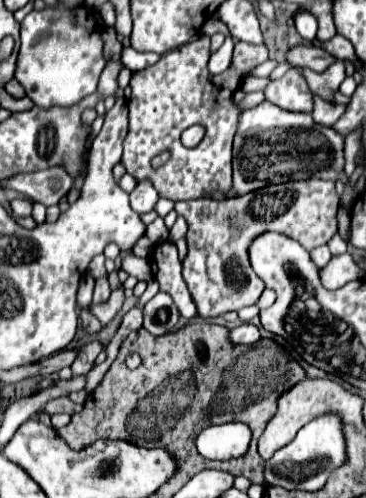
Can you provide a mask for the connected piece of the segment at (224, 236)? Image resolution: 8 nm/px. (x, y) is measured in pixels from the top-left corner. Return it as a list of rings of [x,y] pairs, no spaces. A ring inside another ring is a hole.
[[[322,179],[270,185],[222,201],[196,199],[176,203],[174,209],[188,223],[188,255],[182,263],[182,277],[190,287],[200,317],[220,317],[258,301],[264,283],[250,267],[248,249],[252,239],[262,235],[262,231],[290,235],[290,239],[298,241],[306,251],[326,245],[338,233],[338,195],[334,183]]]

